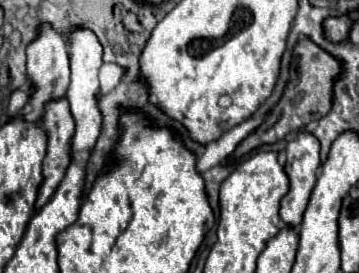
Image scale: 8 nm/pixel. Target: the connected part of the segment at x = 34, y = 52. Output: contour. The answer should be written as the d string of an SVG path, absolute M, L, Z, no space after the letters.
M42 22L42 24L38 24L36 38L26 48L26 56L28 56L28 84L34 86L34 94L30 96L32 112L28 112L24 116L24 120L38 122L44 102L48 102L48 98L60 98L60 96L66 94L66 88L68 88L68 82L70 82L68 48L66 48L62 34L50 22Z

